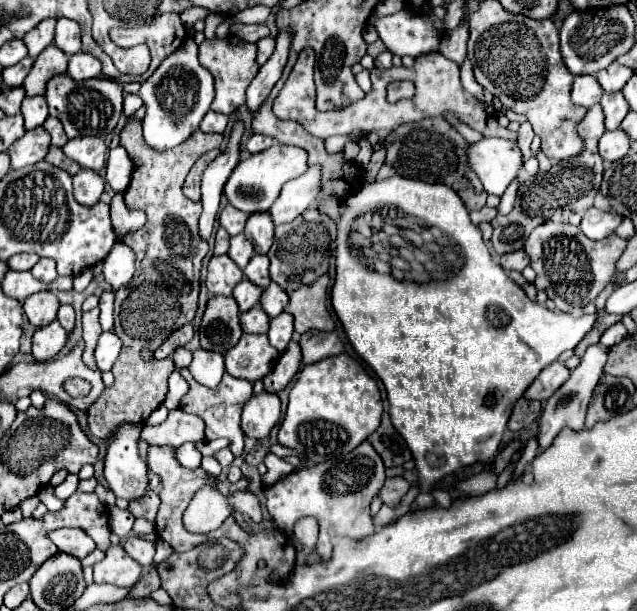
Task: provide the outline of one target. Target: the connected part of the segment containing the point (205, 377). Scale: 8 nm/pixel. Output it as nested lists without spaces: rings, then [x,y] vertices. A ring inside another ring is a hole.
[[[196,349],[192,355],[194,359],[188,367],[190,373],[194,375],[194,379],[198,379],[200,385],[214,389],[224,375],[224,357],[206,349]]]

